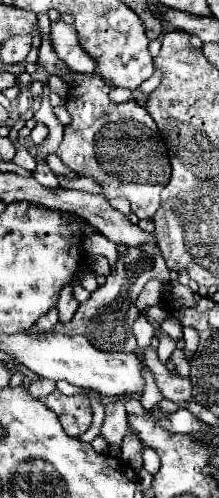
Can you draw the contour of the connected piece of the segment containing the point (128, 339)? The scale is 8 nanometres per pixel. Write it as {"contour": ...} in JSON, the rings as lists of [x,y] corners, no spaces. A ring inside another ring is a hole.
{"contour":[[[151,244],[127,246],[127,254],[117,258],[117,264],[111,270],[111,274],[107,276],[105,284],[99,286],[91,294],[91,298],[79,306],[77,314],[67,324],[71,334],[65,334],[65,336],[81,334],[95,348],[105,350],[105,352],[135,352],[137,342],[135,342],[135,336],[131,330],[135,318],[139,316],[135,300],[149,280],[159,280],[159,282],[169,280],[169,268],[165,266],[161,250],[157,246],[151,246]]]}

